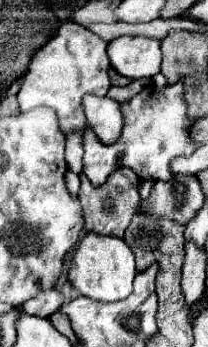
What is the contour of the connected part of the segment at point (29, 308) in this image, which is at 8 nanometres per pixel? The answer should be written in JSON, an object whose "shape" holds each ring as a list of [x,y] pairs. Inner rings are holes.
{"shape":[[[50,289],[50,291],[42,291],[38,293],[34,299],[26,301],[22,305],[22,309],[28,315],[36,315],[36,317],[50,317],[54,311],[58,311],[58,307],[64,303],[64,297],[60,291]]]}

